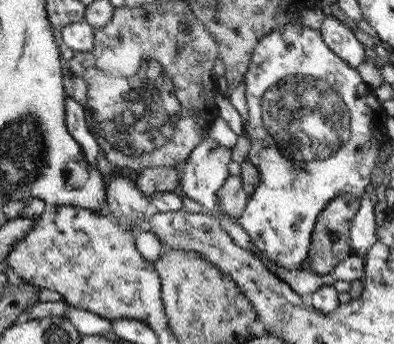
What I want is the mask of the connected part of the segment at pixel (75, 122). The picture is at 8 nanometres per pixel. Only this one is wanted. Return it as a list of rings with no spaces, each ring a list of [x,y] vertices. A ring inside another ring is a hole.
[[[69,97],[65,98],[66,126],[69,134],[83,147],[84,157],[88,159],[88,163],[95,166],[95,159],[99,153],[99,145],[95,141],[95,137],[91,135],[89,127],[87,127],[87,117],[85,117],[85,109],[77,103],[77,100]]]

